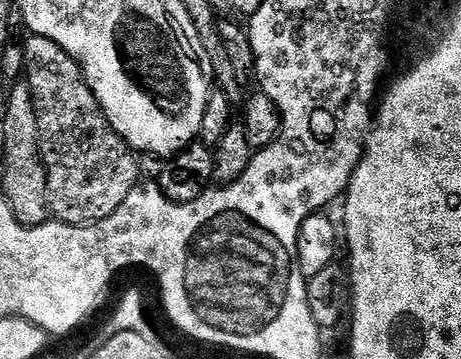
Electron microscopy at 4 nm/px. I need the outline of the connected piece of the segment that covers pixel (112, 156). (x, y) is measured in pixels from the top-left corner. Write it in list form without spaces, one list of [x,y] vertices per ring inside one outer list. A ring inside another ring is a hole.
[[[30,35],[28,39],[23,44],[24,75],[39,118],[49,211],[62,224],[94,224],[115,214],[123,206],[123,198],[139,183],[137,156],[109,125],[71,54],[46,36]]]

